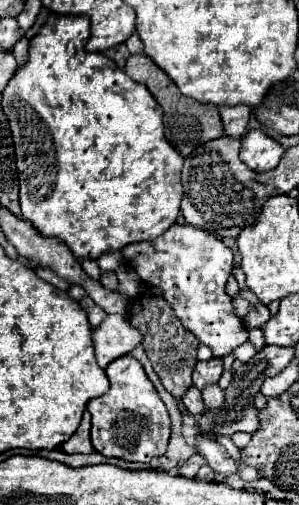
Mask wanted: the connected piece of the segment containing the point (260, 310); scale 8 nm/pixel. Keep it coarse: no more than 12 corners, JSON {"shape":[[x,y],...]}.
{"shape":[[250,304],[244,322],[248,328],[262,328],[270,320],[264,304]]}

